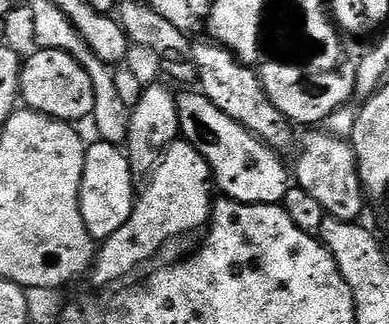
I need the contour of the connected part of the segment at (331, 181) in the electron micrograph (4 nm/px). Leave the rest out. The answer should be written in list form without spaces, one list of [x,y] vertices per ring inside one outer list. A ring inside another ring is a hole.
[[[308,130],[299,137],[298,152],[300,157],[294,164],[294,180],[306,194],[310,194],[322,205],[322,210],[329,216],[339,220],[359,221],[364,212],[366,193],[360,181],[360,171],[356,155],[347,139],[339,140],[324,130]]]

